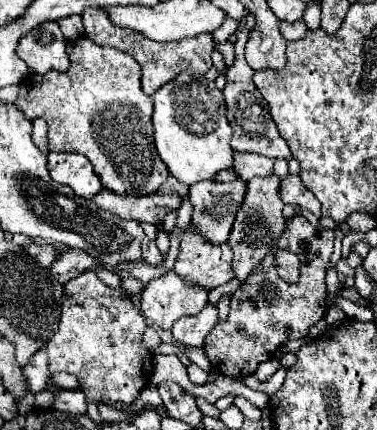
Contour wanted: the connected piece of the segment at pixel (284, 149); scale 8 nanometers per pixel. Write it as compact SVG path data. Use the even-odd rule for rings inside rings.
M245 19L239 23L237 29L237 41L235 41L235 61L233 65L227 69L227 85L223 89L225 95L225 103L227 103L227 119L229 125L233 127L233 139L231 139L231 147L239 153L257 153L257 155L265 155L271 159L285 159L289 161L293 155L289 151L289 145L285 143L285 139L279 135L271 115L269 115L269 107L265 103L265 99L261 97L261 93L257 91L255 83L253 83L253 69L249 69L245 57L243 57L243 49L249 37L249 29L245 27Z

